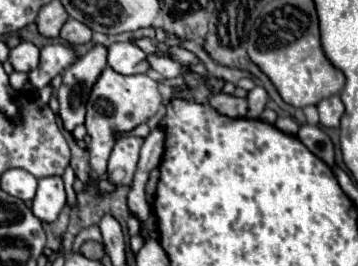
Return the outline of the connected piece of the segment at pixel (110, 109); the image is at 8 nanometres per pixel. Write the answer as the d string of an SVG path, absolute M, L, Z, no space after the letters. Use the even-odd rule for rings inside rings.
M112 67L104 69L86 105L86 129L88 129L88 135L92 137L86 149L90 155L90 167L98 179L108 179L106 165L108 165L110 151L116 143L116 135L132 131L134 127L146 123L150 117L158 113L160 107L162 107L162 95L158 91L158 81L154 81L144 73L126 77L116 73Z

